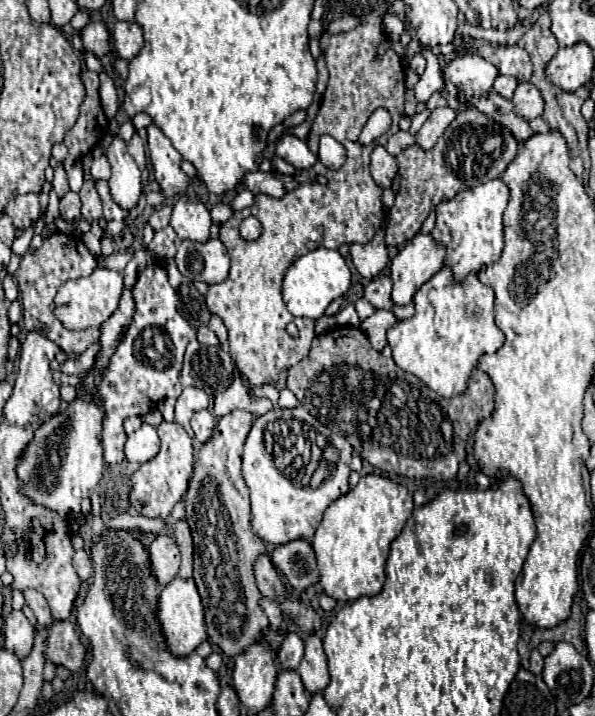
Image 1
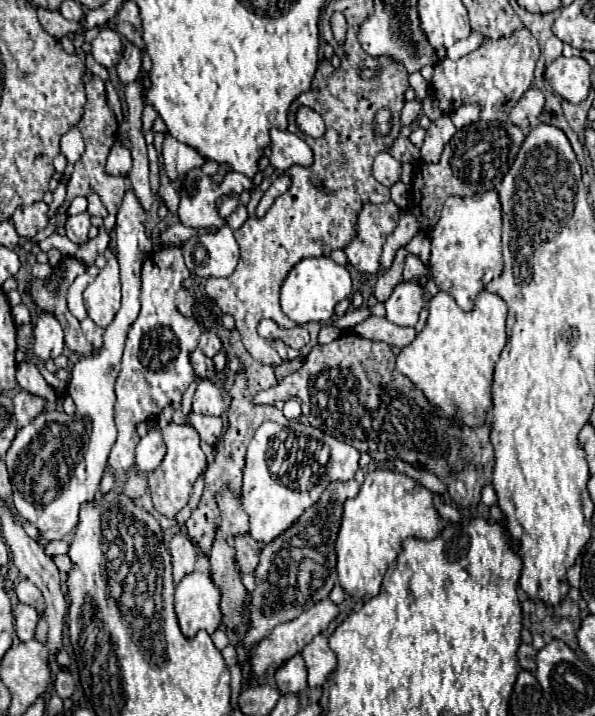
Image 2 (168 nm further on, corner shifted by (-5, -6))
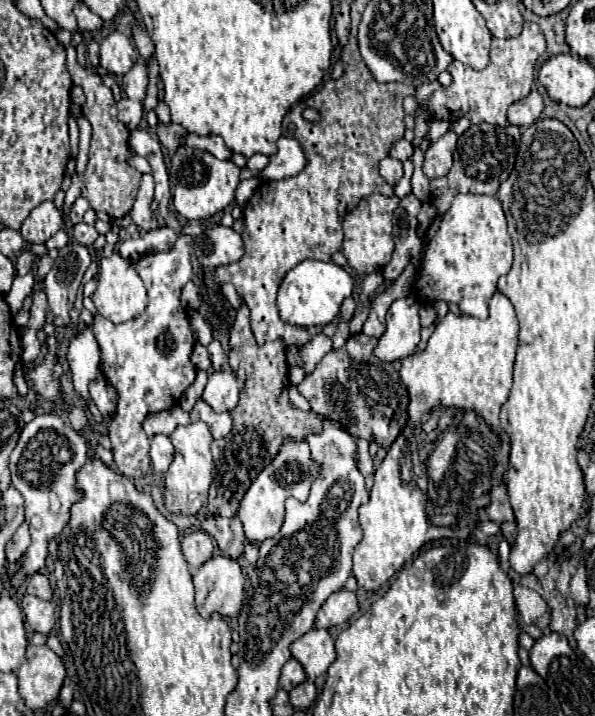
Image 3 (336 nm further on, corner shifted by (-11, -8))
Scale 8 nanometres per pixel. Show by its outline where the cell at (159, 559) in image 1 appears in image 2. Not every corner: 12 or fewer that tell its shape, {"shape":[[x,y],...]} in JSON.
{"shape":[[174,535],[174,583],[194,571],[196,547],[186,535]]}

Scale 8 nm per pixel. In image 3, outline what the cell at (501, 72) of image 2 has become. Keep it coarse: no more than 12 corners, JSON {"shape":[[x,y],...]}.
{"shape":[[524,21],[494,37],[490,65],[452,61],[452,85],[418,109],[442,121],[504,127],[524,99],[546,41]]}

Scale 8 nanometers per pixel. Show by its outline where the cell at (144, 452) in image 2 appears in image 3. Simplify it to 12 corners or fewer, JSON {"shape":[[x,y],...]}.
{"shape":[[156,435],[150,443],[154,473],[166,473],[174,447],[168,435]]}

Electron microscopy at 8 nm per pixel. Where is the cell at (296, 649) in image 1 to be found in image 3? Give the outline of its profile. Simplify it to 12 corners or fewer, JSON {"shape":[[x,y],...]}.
{"shape":[[290,659],[282,667],[280,687],[292,691],[306,679],[302,665]]}

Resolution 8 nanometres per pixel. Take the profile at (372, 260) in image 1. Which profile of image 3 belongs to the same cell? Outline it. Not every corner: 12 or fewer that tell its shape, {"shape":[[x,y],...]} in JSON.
{"shape":[[364,197],[342,221],[342,253],[358,275],[392,257],[398,197]]}

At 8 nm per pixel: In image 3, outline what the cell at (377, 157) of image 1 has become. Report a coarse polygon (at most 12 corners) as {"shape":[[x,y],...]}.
{"shape":[[394,157],[380,161],[380,175],[396,185],[402,177],[402,163]]}

